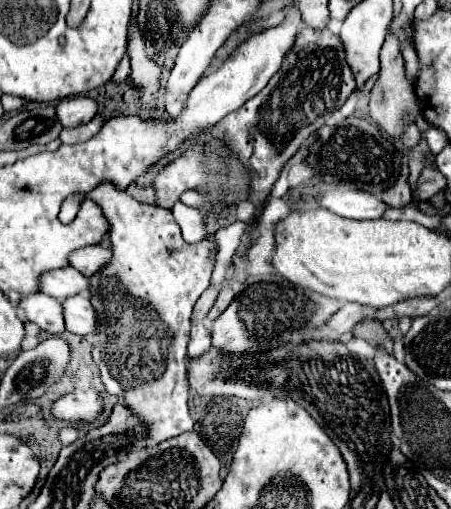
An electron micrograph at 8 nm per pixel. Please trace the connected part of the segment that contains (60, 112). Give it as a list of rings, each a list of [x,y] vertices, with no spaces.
[[[85,95],[63,99],[57,105],[57,117],[65,127],[79,127],[89,123],[97,113],[97,101]]]

